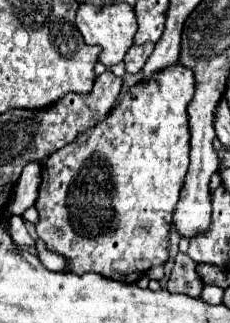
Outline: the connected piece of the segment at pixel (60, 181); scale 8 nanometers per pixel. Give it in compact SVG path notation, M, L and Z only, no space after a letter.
M171 65L159 73L155 73L157 79L151 79L147 85L137 83L131 87L123 97L121 103L113 113L109 113L99 125L89 129L87 133L81 133L79 139L75 139L71 145L65 145L63 149L55 151L49 155L49 159L43 163L41 171L41 187L39 187L39 199L35 203L35 209L39 211L39 221L37 221L37 237L45 241L47 249L59 253L65 257L67 267L65 271L71 271L75 275L83 273L97 273L107 279L117 279L121 281L127 275L143 275L147 273L153 265L163 265L169 259L169 231L173 225L173 213L175 205L179 201L179 189L183 187L185 173L189 167L189 125L187 125L187 105L191 101L193 89L195 89L195 77L191 75L191 69L183 65Z

